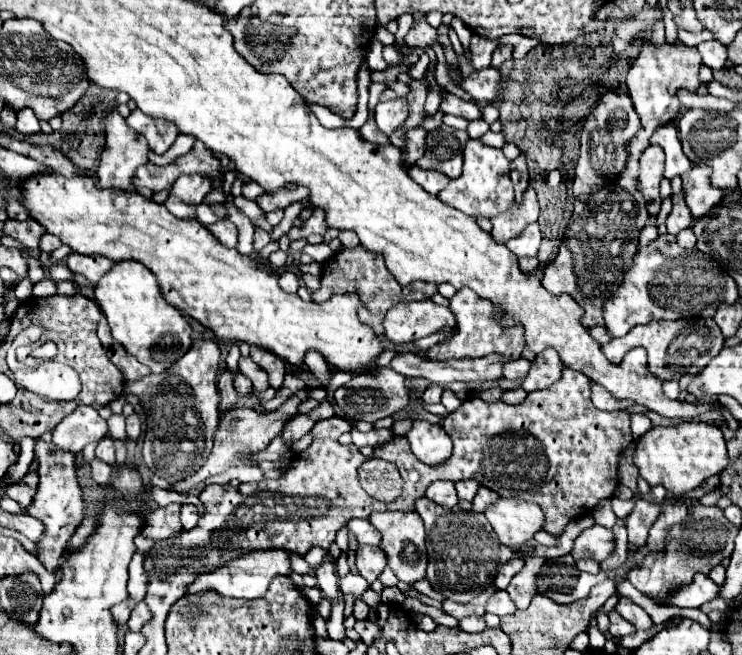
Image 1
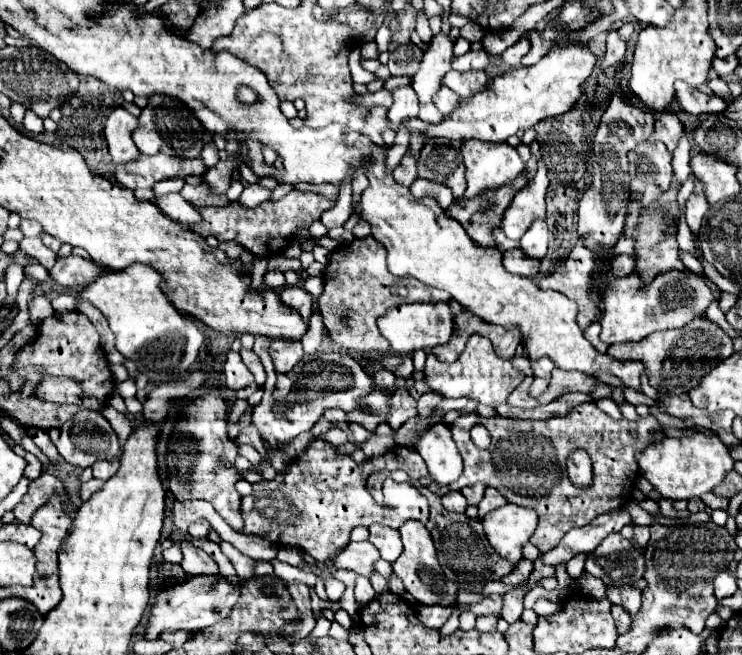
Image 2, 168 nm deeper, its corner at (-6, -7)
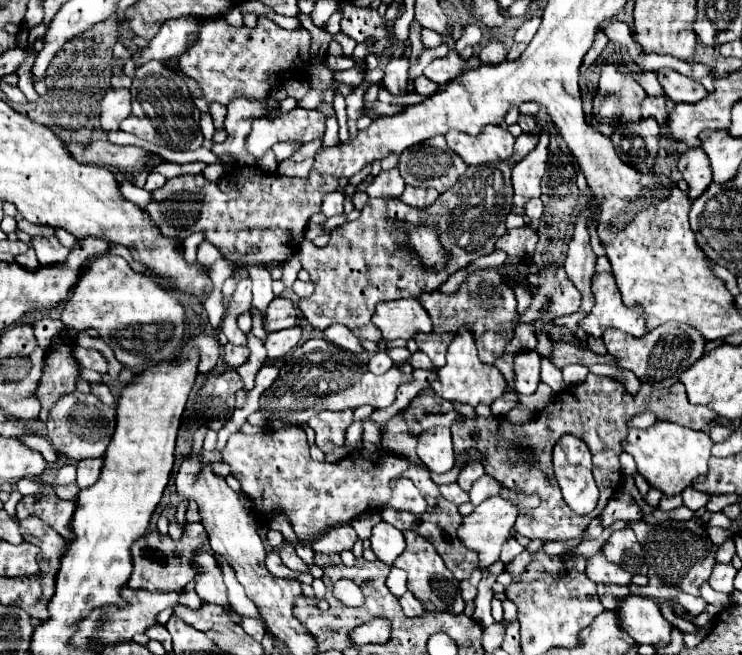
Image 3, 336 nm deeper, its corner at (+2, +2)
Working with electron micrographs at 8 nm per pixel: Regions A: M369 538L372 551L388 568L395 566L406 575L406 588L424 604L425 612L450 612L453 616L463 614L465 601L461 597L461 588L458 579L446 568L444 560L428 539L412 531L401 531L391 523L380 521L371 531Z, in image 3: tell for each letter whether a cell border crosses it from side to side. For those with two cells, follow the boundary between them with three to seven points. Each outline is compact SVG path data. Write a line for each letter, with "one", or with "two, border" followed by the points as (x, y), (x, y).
A: two, border (403, 531), (405, 547), (395, 558), (395, 565)

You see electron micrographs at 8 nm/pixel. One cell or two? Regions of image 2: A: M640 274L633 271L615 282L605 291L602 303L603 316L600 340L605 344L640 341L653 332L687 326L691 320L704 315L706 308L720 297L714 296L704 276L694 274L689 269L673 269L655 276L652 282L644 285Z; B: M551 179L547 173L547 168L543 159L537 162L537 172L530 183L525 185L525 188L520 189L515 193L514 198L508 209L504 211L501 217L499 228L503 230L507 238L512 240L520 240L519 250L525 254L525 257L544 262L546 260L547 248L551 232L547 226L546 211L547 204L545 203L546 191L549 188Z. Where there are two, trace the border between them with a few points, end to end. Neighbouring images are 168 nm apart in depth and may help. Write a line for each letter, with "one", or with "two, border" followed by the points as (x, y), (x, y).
A: one
B: two, border (544, 219), (536, 219), (524, 231), (520, 239)

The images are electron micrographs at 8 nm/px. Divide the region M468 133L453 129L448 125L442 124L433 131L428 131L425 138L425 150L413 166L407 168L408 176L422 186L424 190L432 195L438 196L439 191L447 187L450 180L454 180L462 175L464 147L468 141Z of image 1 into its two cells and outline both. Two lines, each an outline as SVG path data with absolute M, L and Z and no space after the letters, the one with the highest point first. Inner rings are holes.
M442 124L427 132L424 153L415 164L420 169L438 171L454 180L462 175L462 153L468 139L466 131Z
M416 164L407 168L407 174L418 183L418 186L422 186L424 190L435 196L438 196L439 191L447 187L448 182L450 182L447 175L434 170L420 169Z

